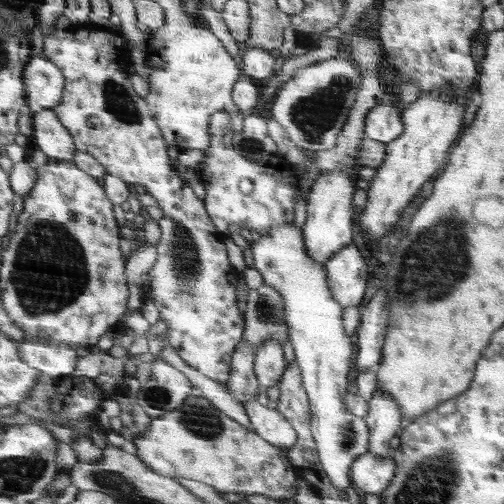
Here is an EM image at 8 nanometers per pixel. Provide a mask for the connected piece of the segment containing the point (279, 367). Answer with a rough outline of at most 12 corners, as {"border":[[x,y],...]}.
{"border":[[264,341],[255,353],[260,390],[278,384],[287,368],[282,345]]}

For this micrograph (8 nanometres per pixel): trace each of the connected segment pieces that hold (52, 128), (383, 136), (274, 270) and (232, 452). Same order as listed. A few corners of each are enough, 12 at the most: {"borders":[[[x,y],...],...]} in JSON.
{"borders":[[[54,109],[35,116],[33,141],[52,160],[78,154]],[[383,99],[365,119],[364,137],[392,142],[402,111]],[[294,223],[251,245],[283,298],[319,460],[346,494],[369,452],[345,402],[352,342]],[[204,396],[137,455],[222,493],[296,497],[288,455]]]}

